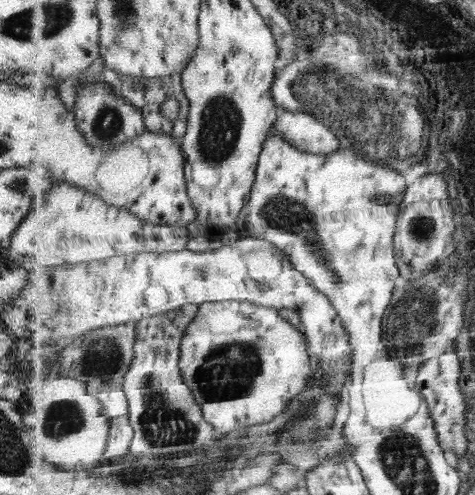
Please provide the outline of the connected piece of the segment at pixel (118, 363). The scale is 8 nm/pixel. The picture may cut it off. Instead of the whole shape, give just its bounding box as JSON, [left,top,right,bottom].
[58,323,138,386]

